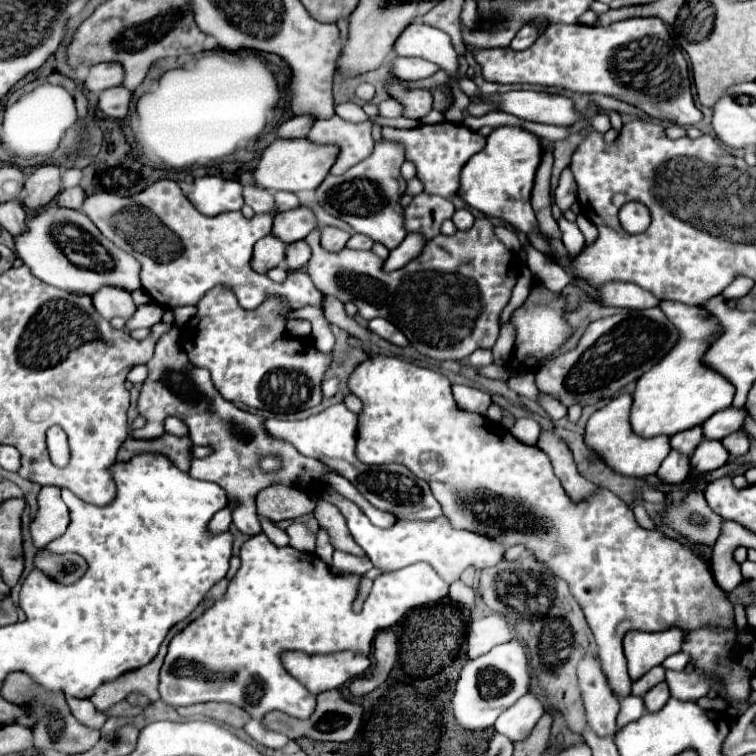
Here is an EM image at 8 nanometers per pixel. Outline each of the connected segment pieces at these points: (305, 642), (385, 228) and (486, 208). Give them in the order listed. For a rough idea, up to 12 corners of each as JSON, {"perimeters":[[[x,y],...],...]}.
{"perimeters":[[[260,532],[224,596],[170,640],[170,706],[308,718],[284,650],[370,654],[378,630],[436,604],[426,562],[356,578]],[[382,140],[346,174],[326,176],[328,214],[392,250],[404,148]],[[496,128],[456,194],[548,252],[530,206],[542,142]]]}

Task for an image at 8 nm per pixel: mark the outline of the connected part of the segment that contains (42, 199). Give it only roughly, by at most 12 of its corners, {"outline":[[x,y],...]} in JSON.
{"outline":[[58,166],[36,168],[22,192],[26,208],[44,208],[60,192]]}

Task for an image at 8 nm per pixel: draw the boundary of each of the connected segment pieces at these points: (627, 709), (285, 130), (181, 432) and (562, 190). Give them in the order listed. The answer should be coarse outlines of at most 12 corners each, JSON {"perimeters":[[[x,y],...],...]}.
{"perimeters":[[[636,696],[620,700],[616,728],[644,714],[644,702]],[[310,116],[280,122],[276,138],[304,138],[312,126]],[[166,418],[164,428],[174,436],[188,434],[178,418]],[[570,166],[560,174],[554,200],[562,212],[576,202]]]}

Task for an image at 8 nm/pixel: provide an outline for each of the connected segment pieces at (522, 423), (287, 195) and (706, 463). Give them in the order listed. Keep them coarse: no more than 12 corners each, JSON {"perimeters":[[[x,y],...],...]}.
{"perimeters":[[[520,418],[510,428],[516,440],[534,446],[540,424],[534,418]],[[276,192],[280,212],[294,210],[298,202],[292,192]],[[702,440],[690,476],[718,470],[730,456],[720,440]]]}

